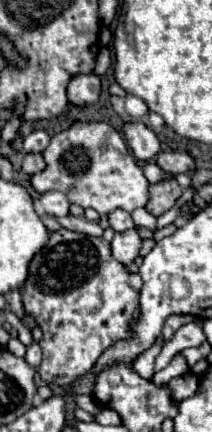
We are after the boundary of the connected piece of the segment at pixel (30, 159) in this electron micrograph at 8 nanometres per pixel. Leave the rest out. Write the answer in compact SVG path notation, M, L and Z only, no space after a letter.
M26 154L26 158L24 158L24 162L22 162L22 170L26 172L26 174L38 174L38 172L42 172L44 170L44 158L42 158L42 154Z

